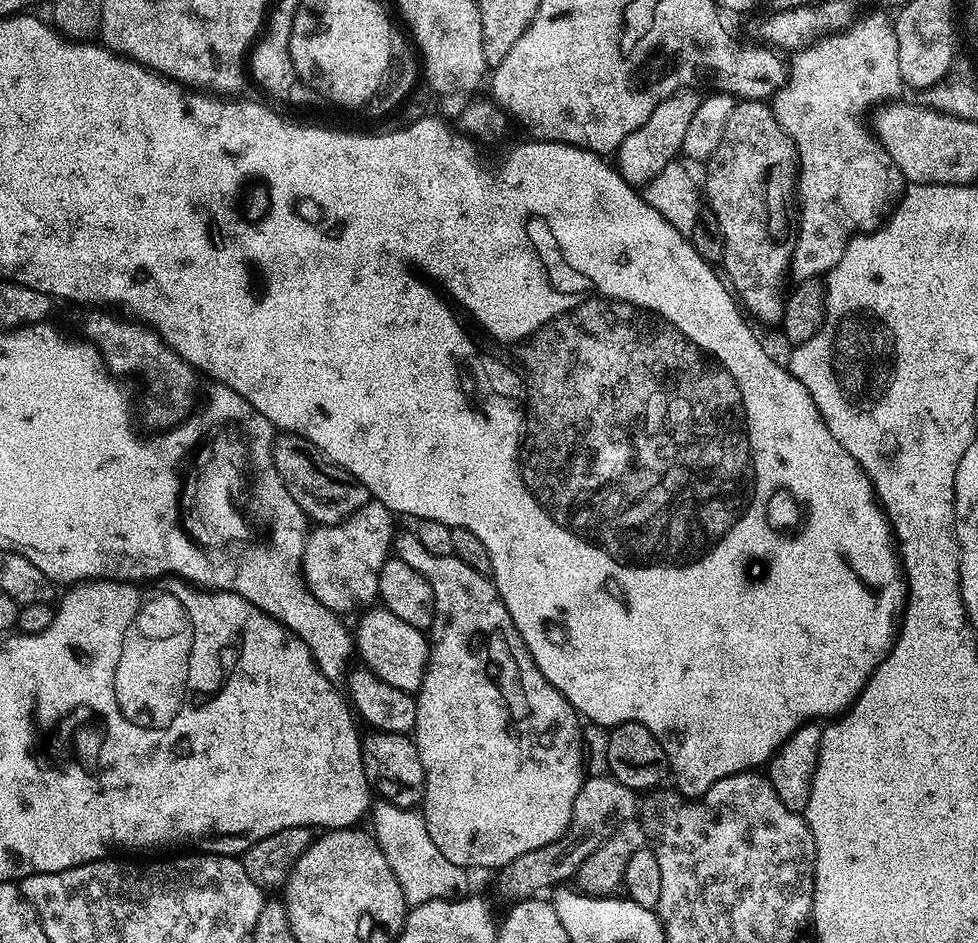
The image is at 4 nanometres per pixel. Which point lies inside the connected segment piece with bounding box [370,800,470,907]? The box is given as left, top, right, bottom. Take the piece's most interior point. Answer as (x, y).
(424, 872)

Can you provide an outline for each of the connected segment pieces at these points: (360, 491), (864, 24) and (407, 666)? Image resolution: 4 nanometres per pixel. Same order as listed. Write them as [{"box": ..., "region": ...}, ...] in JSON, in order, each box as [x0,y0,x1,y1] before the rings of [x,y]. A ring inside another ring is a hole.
[{"box":[272,432,370,524],"region":[[[280,432],[272,444],[274,466],[294,502],[302,506],[309,521],[321,524],[338,524],[348,519],[370,497],[366,486],[358,482],[342,465],[329,460],[323,452],[314,446],[305,436],[297,432]]]},{"box":[770,12,906,281],"region":[[[872,12],[861,20],[853,19],[843,30],[812,40],[810,46],[800,48],[793,56],[796,57],[792,64],[790,60],[786,68],[787,79],[771,97],[770,107],[782,130],[792,137],[798,157],[798,235],[792,249],[790,272],[793,277],[796,275],[797,281],[802,281],[831,272],[853,236],[876,231],[891,216],[906,181],[876,139],[875,131],[864,125],[868,108],[875,109],[899,97],[896,95],[902,89],[893,17],[884,12]]]},{"box":[354,606,429,692],"region":[[[383,606],[369,607],[361,616],[364,617],[357,622],[356,628],[354,624],[354,648],[359,659],[360,656],[364,659],[365,666],[376,675],[373,677],[379,683],[401,688],[404,692],[419,692],[428,665],[429,637]]]}]

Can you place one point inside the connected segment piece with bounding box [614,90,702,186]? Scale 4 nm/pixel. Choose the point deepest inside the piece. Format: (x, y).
(643, 155)

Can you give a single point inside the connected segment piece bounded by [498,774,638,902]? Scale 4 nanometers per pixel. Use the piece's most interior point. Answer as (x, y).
(603, 803)

